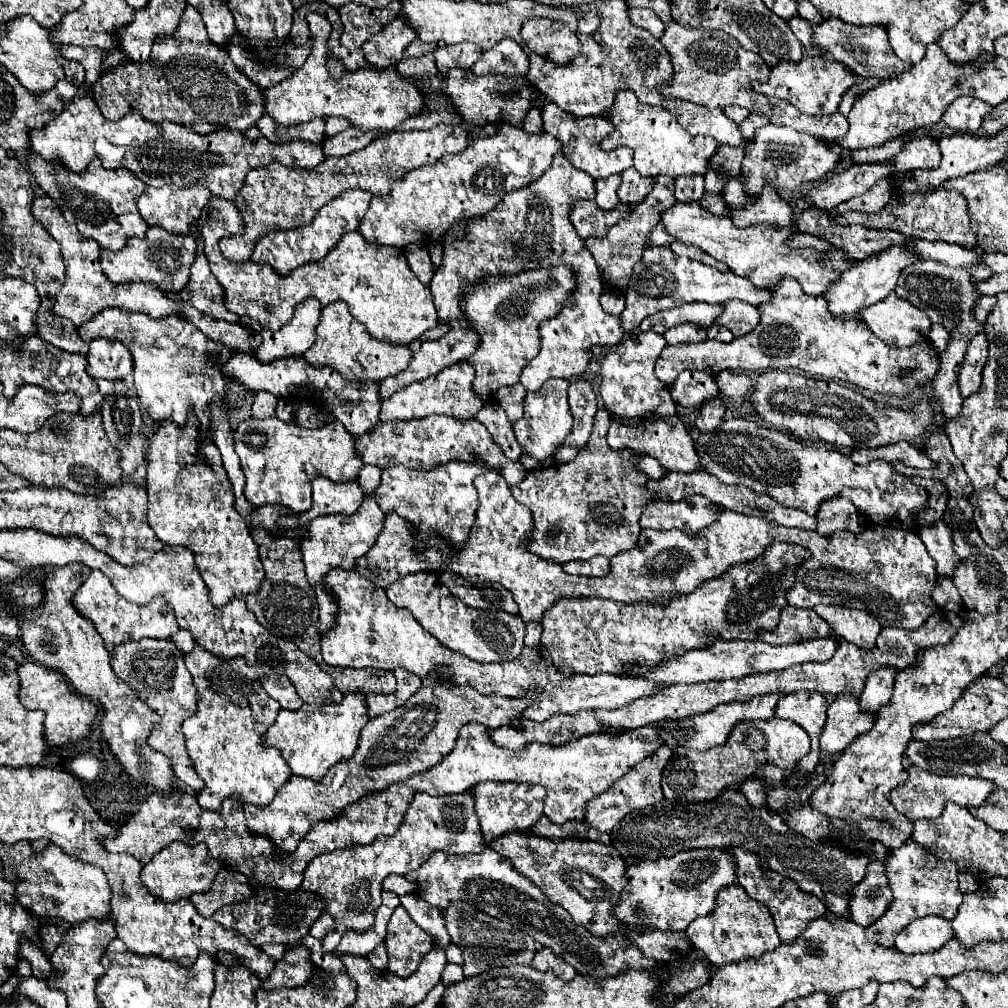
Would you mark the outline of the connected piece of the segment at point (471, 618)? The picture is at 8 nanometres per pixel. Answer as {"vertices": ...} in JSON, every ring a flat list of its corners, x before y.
{"vertices":[[411,573,387,587,387,597,395,607,409,609,421,627,439,639,445,647,473,661,503,663,515,659,523,649,525,623,521,615,491,609,471,609,463,601,455,599,455,595,451,595,443,583,439,583,437,573]]}

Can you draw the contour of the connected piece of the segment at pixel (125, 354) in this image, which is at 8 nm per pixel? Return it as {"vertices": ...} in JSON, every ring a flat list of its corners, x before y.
{"vertices":[[93,339,87,353,87,373,101,379,125,379,133,373,133,359,129,349,113,339]]}

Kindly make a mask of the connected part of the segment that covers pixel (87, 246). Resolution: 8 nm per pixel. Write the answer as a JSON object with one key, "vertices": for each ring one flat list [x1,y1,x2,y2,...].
{"vertices":[[49,195,35,197,31,211,45,225,45,229,55,237,55,241,61,245,61,255,63,255,63,261,67,267,65,285,59,291,59,295,55,299,55,307,53,307,53,311,57,315,71,319,73,325,79,327,79,325,87,323,99,311,111,309,111,307,119,307,125,311,141,311,153,319,163,319,163,317,175,313,175,307,171,305,169,297,163,295,163,291,157,289,153,283,125,283,125,285,111,283,99,265,99,257,101,257,99,243,95,243,93,239,83,239,79,235,79,229,73,223,65,221,59,205]]}

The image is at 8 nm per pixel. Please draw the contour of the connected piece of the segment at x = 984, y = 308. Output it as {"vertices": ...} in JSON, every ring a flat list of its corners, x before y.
{"vertices":[[983,297,983,299,979,299,977,303,975,303,975,307,973,307,973,317,981,323,981,325,985,325,987,323,987,317,989,317,989,311,991,311,991,307,997,303,997,299,995,297]]}

